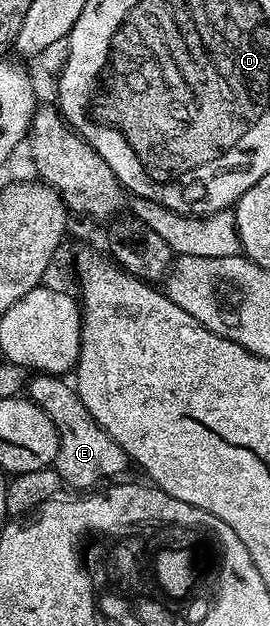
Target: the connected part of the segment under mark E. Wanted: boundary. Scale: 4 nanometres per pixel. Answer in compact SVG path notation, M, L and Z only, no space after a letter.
M40 373L31 376L28 381L29 400L43 409L52 419L58 432L58 459L56 468L67 486L75 485L78 491L86 491L89 485L102 481L105 477L114 477L128 466L126 452L102 430L100 423L84 407L77 388L70 385L61 376L53 373Z

